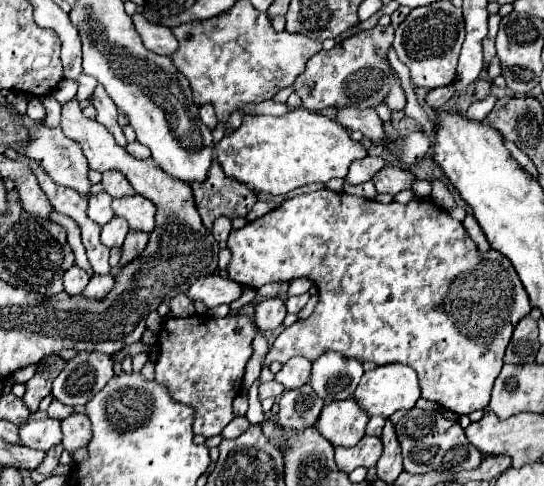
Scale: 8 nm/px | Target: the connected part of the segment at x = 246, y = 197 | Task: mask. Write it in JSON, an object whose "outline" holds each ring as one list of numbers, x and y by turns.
{"outline":[[212,160,212,166,208,170,208,176,204,182,192,182,194,198,198,212,204,220,204,226,210,230,212,220,216,216,226,218,245,218,248,210,258,201,258,197,244,184,238,184,236,180,224,180,222,170,218,168,218,162]]}

